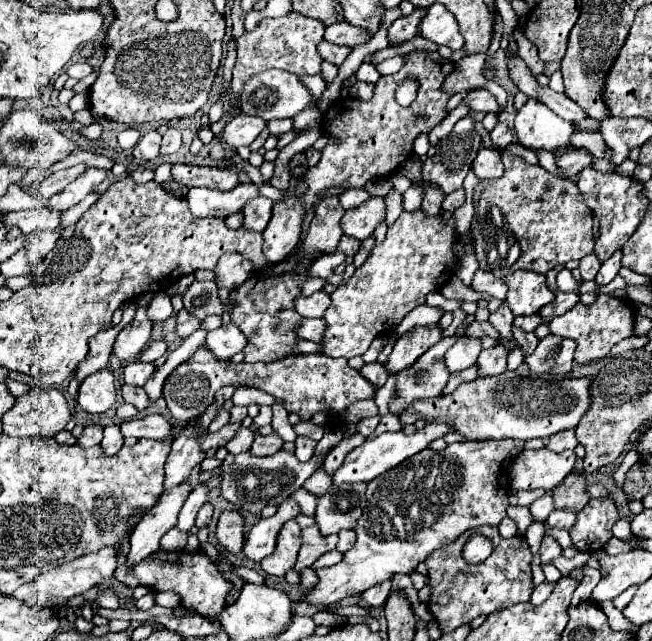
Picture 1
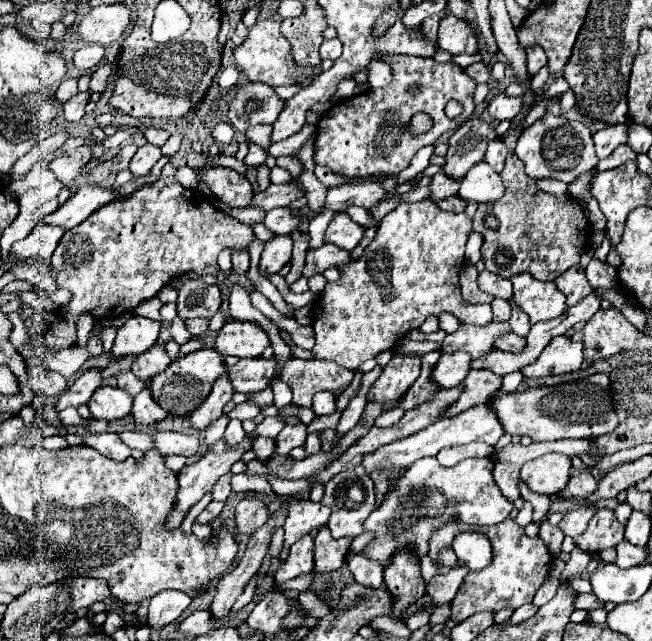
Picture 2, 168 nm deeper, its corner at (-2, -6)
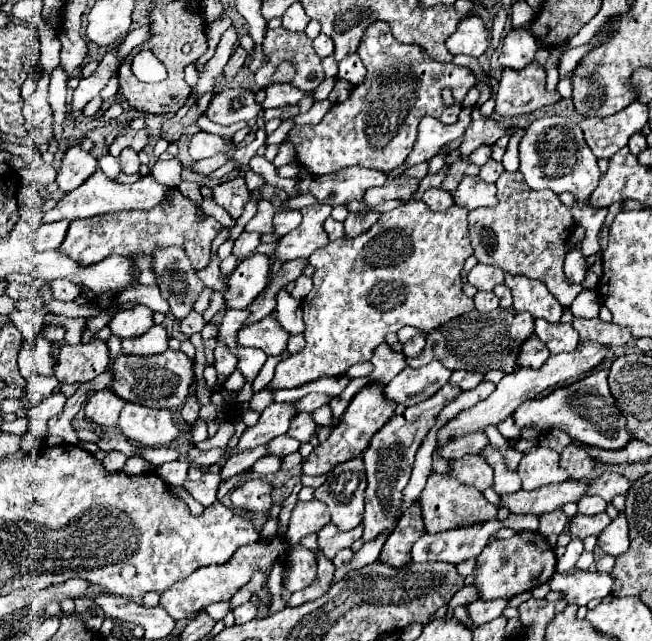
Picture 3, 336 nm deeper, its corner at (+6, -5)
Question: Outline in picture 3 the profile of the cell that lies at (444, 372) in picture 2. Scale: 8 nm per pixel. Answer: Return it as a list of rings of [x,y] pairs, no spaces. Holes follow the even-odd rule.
[[[428,363],[418,369],[406,367],[384,387],[384,397],[406,407],[416,405],[440,391],[448,383],[450,373],[442,363]]]

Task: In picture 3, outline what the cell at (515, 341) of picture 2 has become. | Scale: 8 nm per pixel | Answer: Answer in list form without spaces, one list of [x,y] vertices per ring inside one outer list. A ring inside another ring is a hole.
[[[532,335],[528,339],[528,343],[522,345],[518,365],[520,367],[540,367],[548,359],[548,355],[550,355],[550,351],[546,349],[546,345],[536,335]]]

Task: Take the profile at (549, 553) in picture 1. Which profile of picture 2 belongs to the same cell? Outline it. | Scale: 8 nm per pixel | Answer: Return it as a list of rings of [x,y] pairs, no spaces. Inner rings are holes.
[[[547,520],[540,525],[539,537],[544,541],[554,558],[561,553],[561,545],[565,538],[564,533],[557,525],[550,524]]]

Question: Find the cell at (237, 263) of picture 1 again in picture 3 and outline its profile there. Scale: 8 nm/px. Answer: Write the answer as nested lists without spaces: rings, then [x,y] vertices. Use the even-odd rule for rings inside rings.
[[[244,231],[238,239],[236,239],[236,243],[234,243],[234,255],[238,257],[238,259],[244,259],[244,257],[248,257],[258,245],[260,245],[260,233],[248,233],[248,231]]]

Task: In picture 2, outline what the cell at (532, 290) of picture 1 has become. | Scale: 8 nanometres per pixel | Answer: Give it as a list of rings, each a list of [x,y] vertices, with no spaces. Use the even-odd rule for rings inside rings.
[[[518,274],[510,280],[514,284],[512,302],[530,316],[530,324],[552,320],[566,310],[566,296],[554,282],[540,282],[530,274]]]

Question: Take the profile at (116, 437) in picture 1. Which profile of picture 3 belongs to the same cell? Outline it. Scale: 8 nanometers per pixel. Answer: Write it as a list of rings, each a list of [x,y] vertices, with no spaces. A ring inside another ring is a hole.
[[[110,451],[110,453],[106,455],[106,459],[104,459],[104,469],[110,471],[110,473],[116,473],[116,471],[120,471],[120,469],[124,467],[126,459],[128,459],[128,457],[126,457],[124,453],[120,453],[120,451]]]

